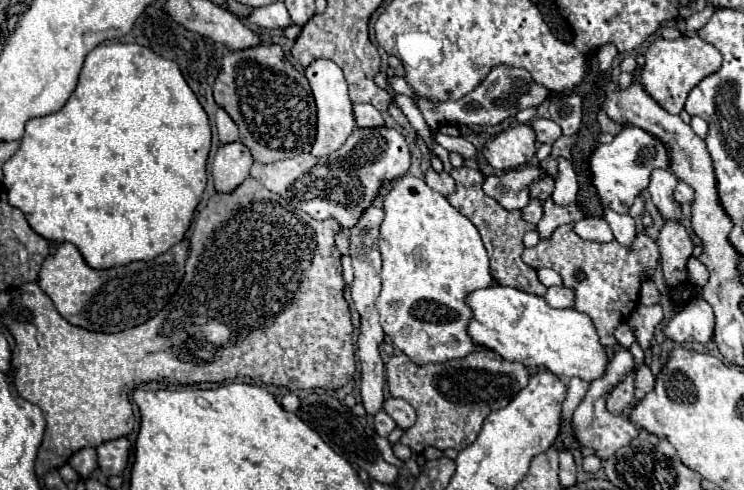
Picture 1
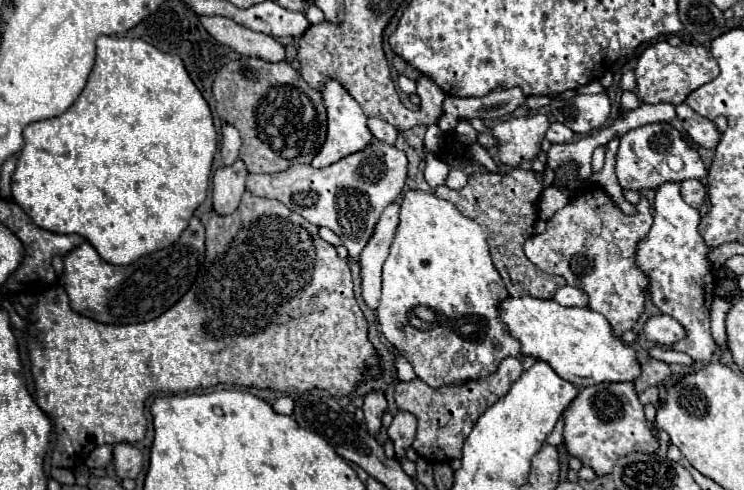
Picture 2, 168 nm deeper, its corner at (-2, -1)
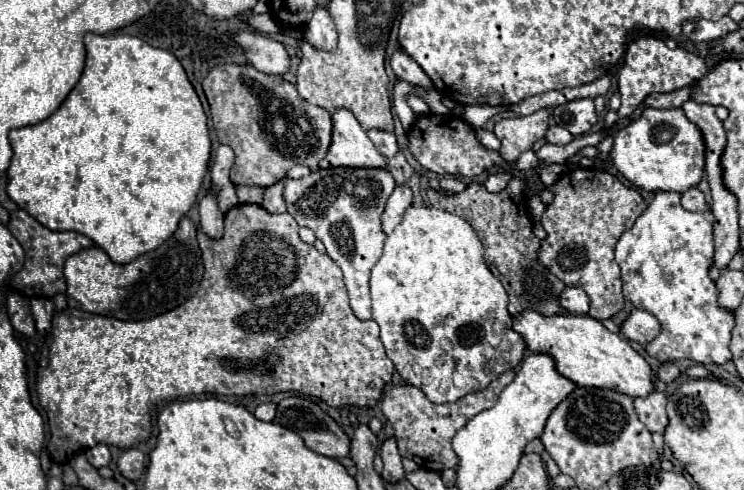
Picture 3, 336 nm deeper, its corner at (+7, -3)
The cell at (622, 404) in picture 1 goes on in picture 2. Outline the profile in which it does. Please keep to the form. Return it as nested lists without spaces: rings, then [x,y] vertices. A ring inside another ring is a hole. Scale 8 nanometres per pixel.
[[[649,359],[647,363],[643,363],[643,373],[635,381],[635,389],[637,389],[637,393],[641,393],[651,385],[663,385],[665,379],[669,379],[669,377],[671,377],[671,369],[667,363]]]

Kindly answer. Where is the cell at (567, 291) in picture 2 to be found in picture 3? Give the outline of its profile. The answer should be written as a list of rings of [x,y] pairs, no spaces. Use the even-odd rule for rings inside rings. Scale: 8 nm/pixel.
[[[566,287],[562,291],[558,303],[568,313],[576,313],[576,315],[586,315],[588,313],[588,307],[590,307],[588,305],[588,295],[580,287]]]

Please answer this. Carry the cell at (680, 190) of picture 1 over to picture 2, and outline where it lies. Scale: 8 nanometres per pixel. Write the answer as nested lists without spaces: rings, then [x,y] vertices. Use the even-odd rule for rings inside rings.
[[[687,179],[681,183],[681,195],[685,199],[685,203],[689,203],[691,207],[701,207],[705,203],[705,195],[707,189],[699,179]]]

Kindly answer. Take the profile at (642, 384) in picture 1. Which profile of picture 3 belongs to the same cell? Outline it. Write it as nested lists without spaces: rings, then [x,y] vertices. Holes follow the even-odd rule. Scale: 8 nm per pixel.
[[[652,391],[646,397],[636,397],[634,399],[634,409],[640,417],[640,421],[654,433],[664,433],[668,425],[668,415],[666,415],[666,397],[660,391]]]

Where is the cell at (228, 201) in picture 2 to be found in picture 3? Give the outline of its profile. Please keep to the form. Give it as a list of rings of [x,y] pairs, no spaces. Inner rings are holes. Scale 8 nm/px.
[[[208,191],[202,199],[200,199],[200,227],[208,237],[222,237],[224,231],[224,215],[220,213],[218,205],[216,205],[216,195],[212,191]]]

